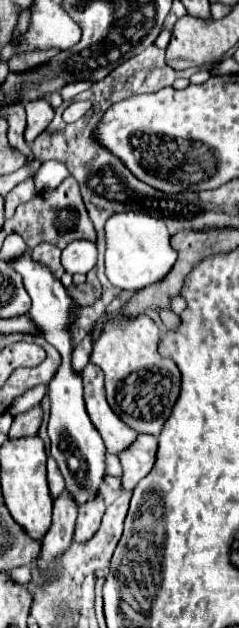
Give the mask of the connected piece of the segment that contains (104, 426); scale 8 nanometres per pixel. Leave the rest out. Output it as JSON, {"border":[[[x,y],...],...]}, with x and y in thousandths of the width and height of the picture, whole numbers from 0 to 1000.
{"border":[[[364,578],[364,584],[339,591],[339,597],[347,597],[347,616],[356,616],[356,648],[381,664],[381,674],[423,689],[448,718],[490,725],[498,718],[531,715],[565,702],[573,686],[531,680],[464,654],[464,648],[439,635],[431,591],[414,591],[414,584],[397,584],[389,578]]]}

